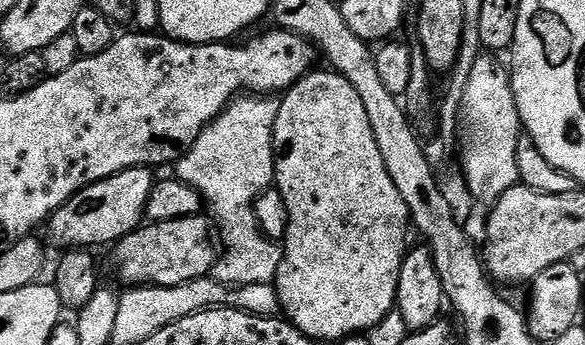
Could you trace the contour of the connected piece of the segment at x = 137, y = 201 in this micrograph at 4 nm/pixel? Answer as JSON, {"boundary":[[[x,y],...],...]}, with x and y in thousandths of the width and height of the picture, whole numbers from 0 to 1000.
{"boundary":[[[227,484],[147,539],[82,632],[72,678],[82,701],[101,704],[106,722],[162,722],[186,704],[186,716],[200,710],[215,681],[244,655],[250,597],[267,528],[265,510],[256,507],[262,504],[255,487]]]}

